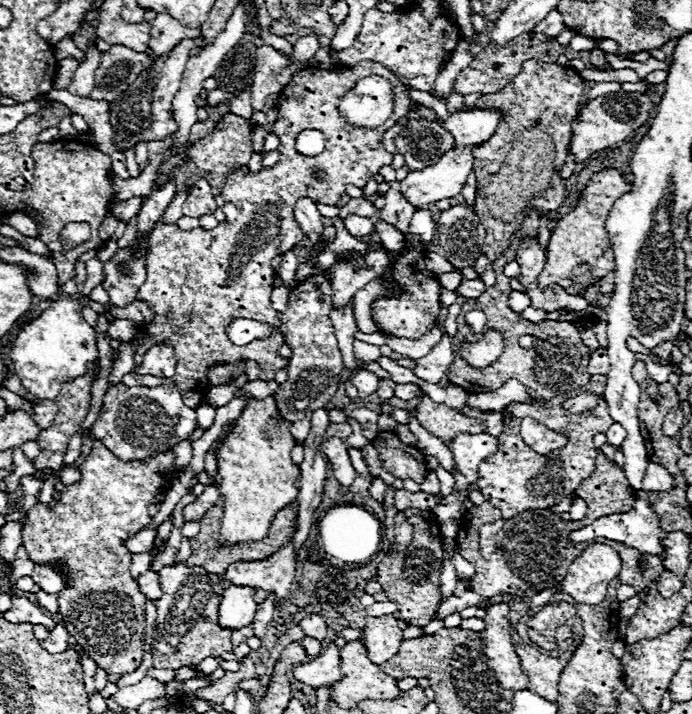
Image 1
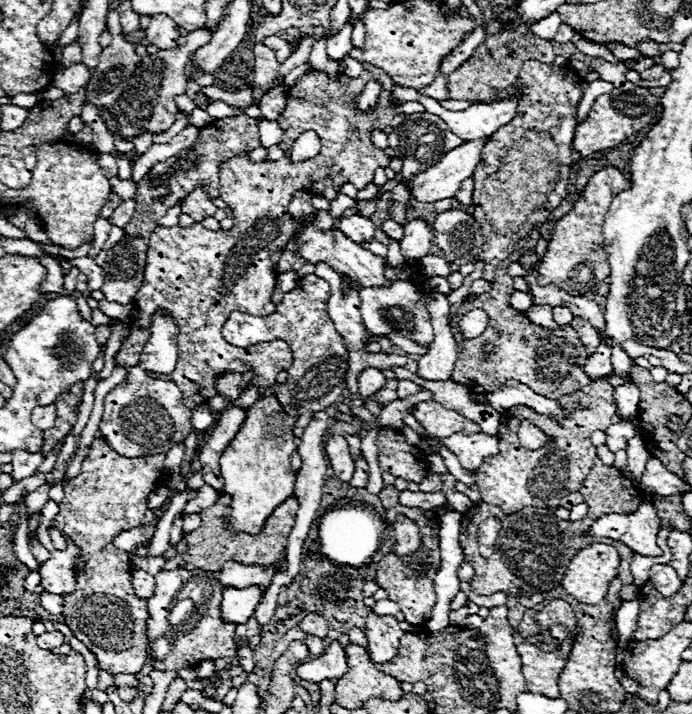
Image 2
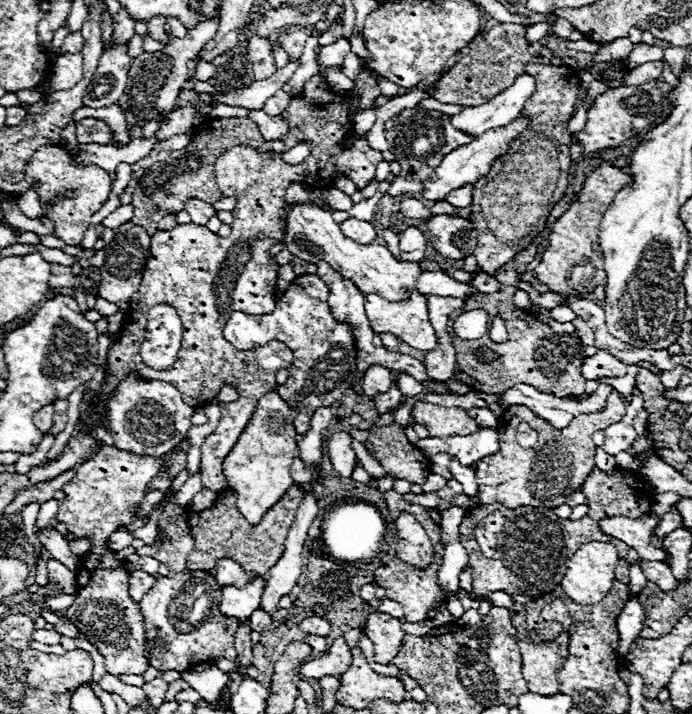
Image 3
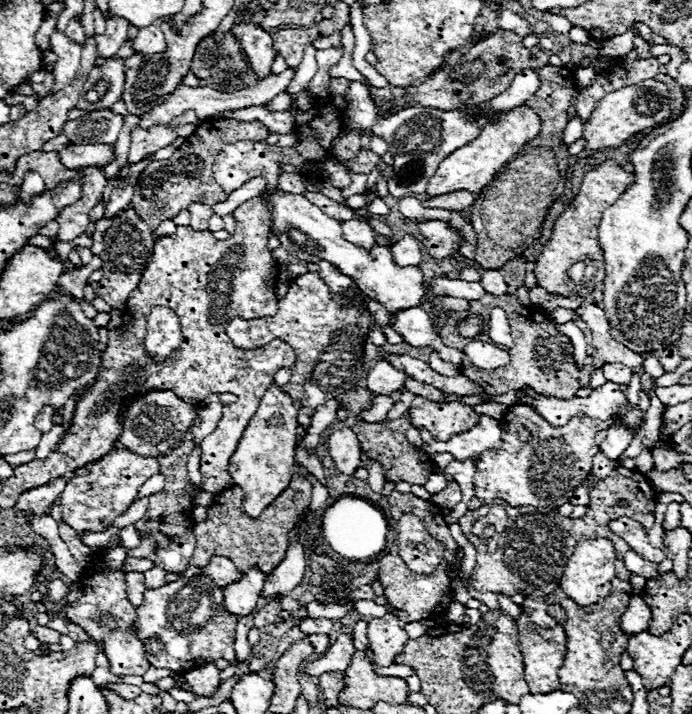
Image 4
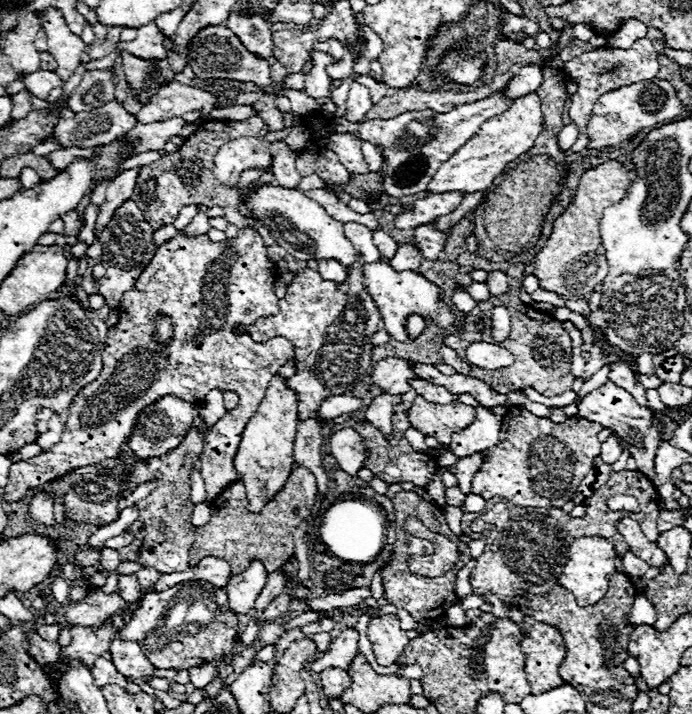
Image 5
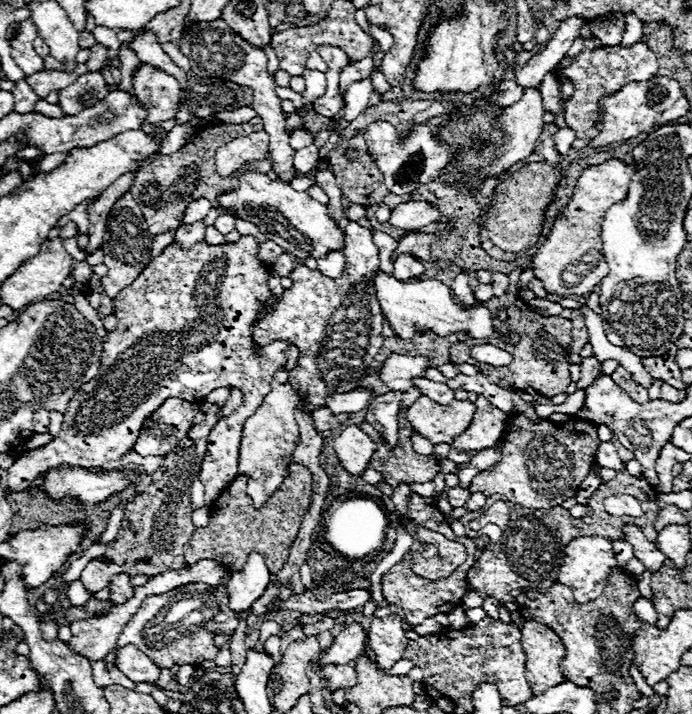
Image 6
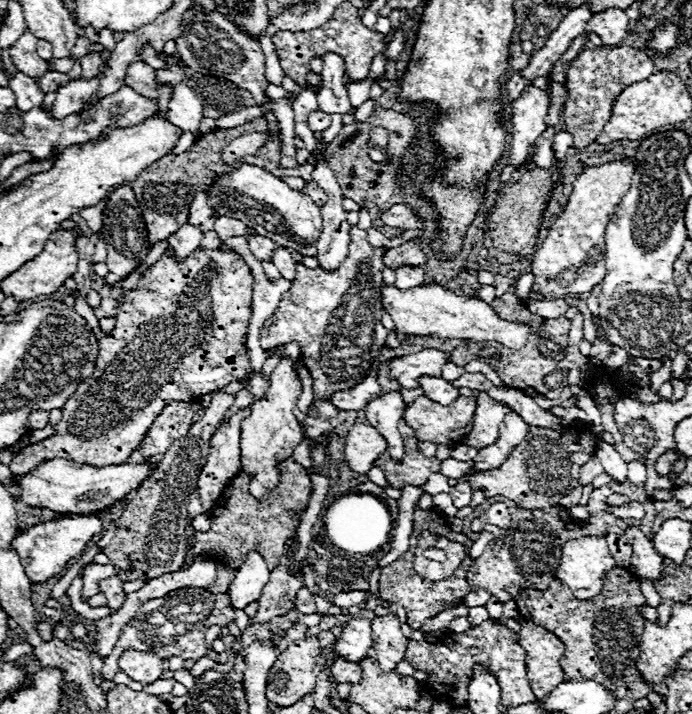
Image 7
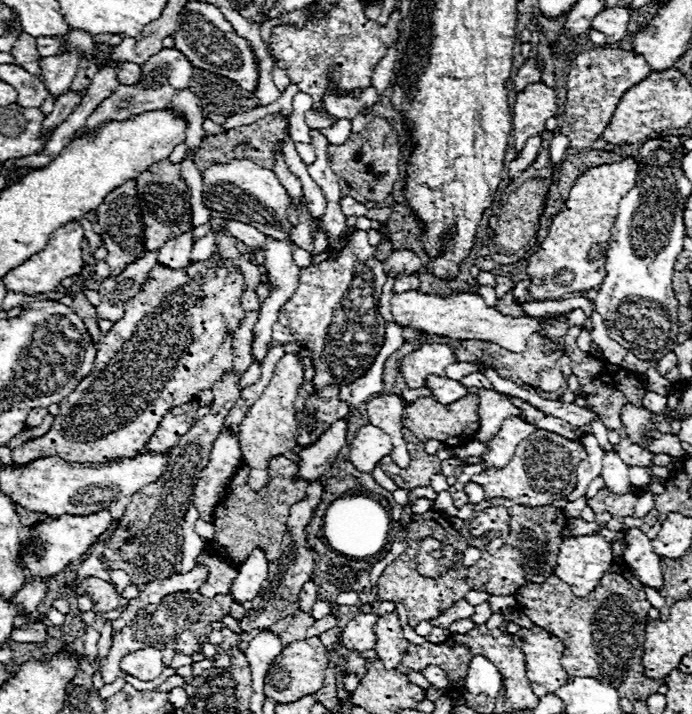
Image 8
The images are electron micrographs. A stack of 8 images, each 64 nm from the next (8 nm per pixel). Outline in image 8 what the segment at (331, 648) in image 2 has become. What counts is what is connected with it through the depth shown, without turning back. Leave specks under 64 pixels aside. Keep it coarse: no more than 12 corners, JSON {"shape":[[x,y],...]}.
{"shape":[[356,614],[340,644],[364,656],[376,644],[376,614]]}

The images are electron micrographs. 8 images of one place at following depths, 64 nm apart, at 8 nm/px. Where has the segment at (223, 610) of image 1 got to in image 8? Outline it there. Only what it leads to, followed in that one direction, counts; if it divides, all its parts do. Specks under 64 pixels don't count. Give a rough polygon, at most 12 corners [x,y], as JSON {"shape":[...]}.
{"shape":[[256,548],[230,586],[234,602],[250,602],[268,578],[266,554]]}

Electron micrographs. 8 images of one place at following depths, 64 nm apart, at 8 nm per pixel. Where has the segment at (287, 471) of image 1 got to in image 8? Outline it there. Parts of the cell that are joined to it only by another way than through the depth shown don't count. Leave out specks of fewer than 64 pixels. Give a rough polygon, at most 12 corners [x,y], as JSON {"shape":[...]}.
{"shape":[[284,354],[240,424],[250,488],[296,446],[300,356]]}

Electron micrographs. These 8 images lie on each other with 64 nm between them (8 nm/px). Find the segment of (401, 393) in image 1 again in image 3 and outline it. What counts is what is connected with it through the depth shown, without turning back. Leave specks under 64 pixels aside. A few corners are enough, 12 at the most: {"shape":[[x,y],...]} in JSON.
{"shape":[[406,374],[398,376],[402,396],[430,392],[424,384]]}

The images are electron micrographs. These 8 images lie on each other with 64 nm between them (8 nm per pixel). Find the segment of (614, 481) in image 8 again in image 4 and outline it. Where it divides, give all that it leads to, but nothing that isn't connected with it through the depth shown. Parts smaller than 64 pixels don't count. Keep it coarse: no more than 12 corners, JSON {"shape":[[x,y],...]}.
{"shape":[[614,424],[600,444],[608,458],[618,460],[630,446],[634,432]]}

